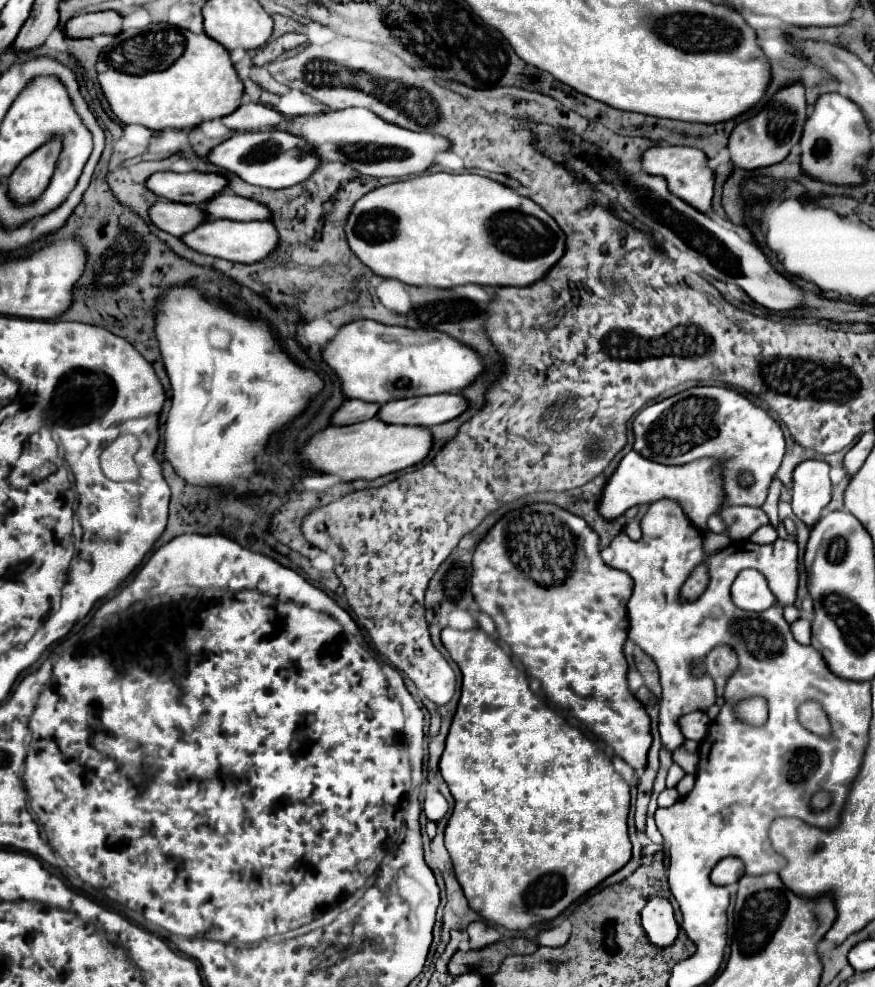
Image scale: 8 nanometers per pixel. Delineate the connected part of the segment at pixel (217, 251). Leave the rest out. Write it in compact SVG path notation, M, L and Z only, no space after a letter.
M205 220L195 230L187 232L187 236L181 236L183 244L187 244L191 250L197 250L207 256L225 258L231 262L259 262L261 258L269 256L269 252L277 246L277 230L269 220L263 222L233 222L233 220Z

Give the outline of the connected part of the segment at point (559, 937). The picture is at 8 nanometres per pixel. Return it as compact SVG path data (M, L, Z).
M543 928L537 932L537 944L539 946L563 946L569 938L569 932L561 928Z

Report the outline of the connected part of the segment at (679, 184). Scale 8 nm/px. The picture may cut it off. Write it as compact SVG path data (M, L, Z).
M655 146L643 152L641 156L641 170L647 170L651 176L661 176L667 180L667 188L691 204L695 210L703 214L711 214L711 198L713 198L713 180L715 174L707 166L707 156L689 146Z

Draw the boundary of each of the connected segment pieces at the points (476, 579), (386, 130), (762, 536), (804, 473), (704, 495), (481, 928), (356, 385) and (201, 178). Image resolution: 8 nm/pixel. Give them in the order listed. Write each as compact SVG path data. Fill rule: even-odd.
M533 502L527 504L519 510L511 510L503 516L503 520L499 520L491 532L487 532L487 536L477 544L475 552L473 552L473 572L471 572L471 592L475 602L479 604L480 617L478 626L481 627L493 640L501 640L505 644L509 644L511 652L521 660L521 664L527 669L527 677L531 690L541 697L549 706L559 706L563 710L567 710L569 716L579 718L599 740L603 740L605 744L609 744L613 748L613 752L617 756L621 756L629 766L633 766L637 772L643 772L647 766L647 752L651 746L651 732L649 732L649 716L643 708L643 704L639 704L639 700L635 700L635 696L629 692L627 688L627 662L623 656L623 644L627 640L627 628L629 628L629 620L627 620L627 600L631 596L631 588L633 588L633 580L627 576L627 572L615 570L605 566L605 562L599 556L599 536L587 526L587 522L555 504L549 502Z
M245 104L245 106L239 106L233 114L225 116L223 124L233 132L239 132L239 130L261 132L267 128L275 128L275 130L291 132L295 136L303 136L307 142L313 144L313 152L319 154L323 162L341 160L353 170L357 170L359 174L377 176L377 178L385 178L385 176L403 178L409 174L421 174L433 164L435 154L449 150L449 144L445 138L429 132L411 132L411 130L399 128L395 124L381 120L367 108L347 108L337 112L287 118L263 104Z
M771 524L761 526L761 528L757 528L755 534L751 534L749 540L755 542L755 544L771 544L771 542L777 540L777 530Z
M805 460L793 470L793 512L811 528L819 522L821 510L831 500L829 464Z
M631 450L617 466L617 470L611 474L603 488L603 496L599 498L599 516L605 520L615 520L621 514L625 514L629 508L637 504L651 504L661 498L675 500L683 512L687 512L687 518L691 524L695 524L699 530L707 532L707 518L715 512L719 512L723 504L723 492L721 492L721 476L719 470L715 470L715 460L695 460L685 466L663 466L651 460L645 460L635 450Z
M471 922L467 932L471 936L471 948L485 948L487 944L493 944L501 938L497 928L487 926L485 922Z
M355 320L341 326L323 346L321 358L341 380L341 394L345 398L375 404L411 396L459 392L479 378L483 370L477 352L443 332L385 326L375 320Z
M157 172L147 178L147 190L159 198L181 202L181 204L203 204L221 190L225 190L227 180L219 174L177 174L177 172Z

